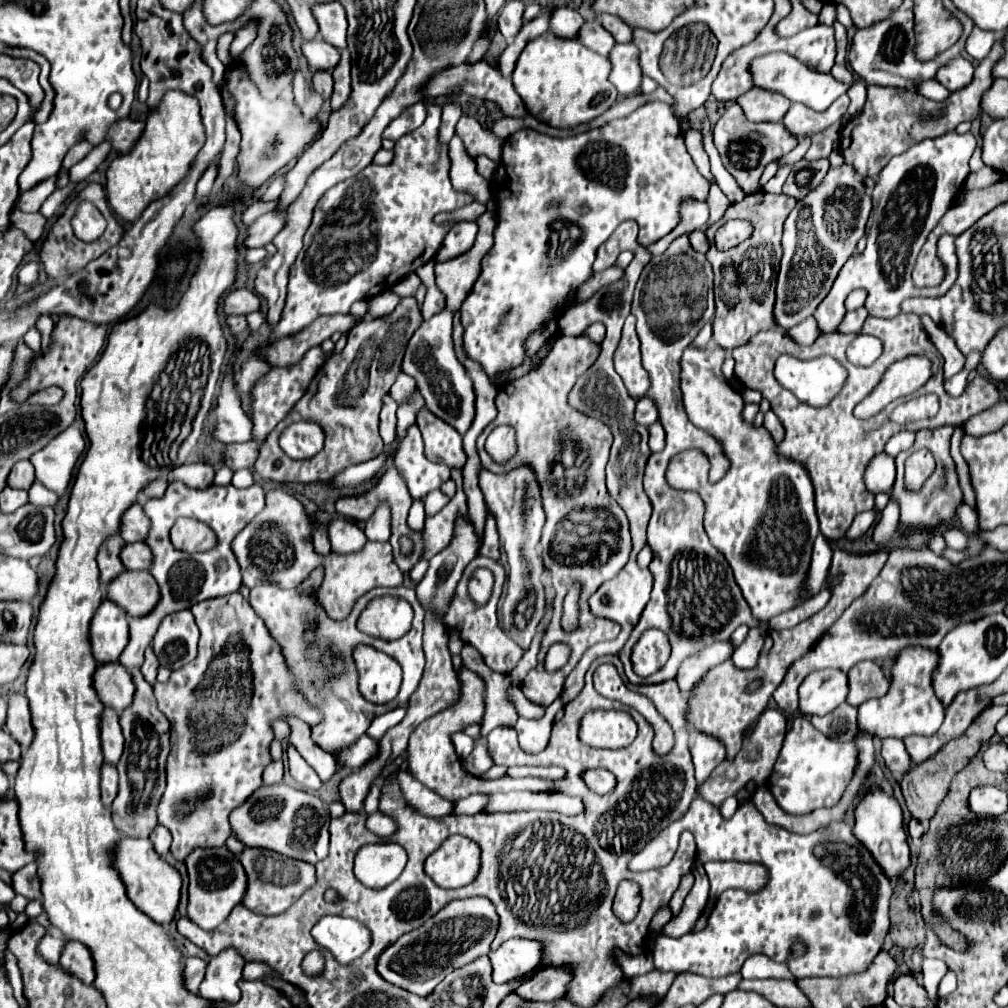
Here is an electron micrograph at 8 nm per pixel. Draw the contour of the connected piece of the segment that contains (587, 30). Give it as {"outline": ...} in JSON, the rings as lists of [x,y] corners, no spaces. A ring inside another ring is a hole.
{"outline":[[[598,20],[586,22],[584,28],[582,28],[580,34],[578,34],[578,40],[580,40],[580,38],[586,38],[586,40],[580,40],[584,46],[592,48],[594,52],[598,52],[598,54],[602,54],[602,56],[608,56],[610,50],[614,48],[616,40],[614,40],[614,36],[612,36],[608,30],[606,30],[606,34],[604,34],[602,28],[604,28],[604,26],[602,26]]]}

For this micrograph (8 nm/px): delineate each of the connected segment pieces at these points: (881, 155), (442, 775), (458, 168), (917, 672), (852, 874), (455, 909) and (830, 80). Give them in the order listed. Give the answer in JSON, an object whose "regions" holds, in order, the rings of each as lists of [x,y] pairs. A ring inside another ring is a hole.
{"regions":[[[[1002,38],[994,42],[990,54],[976,68],[976,76],[972,84],[968,84],[968,88],[962,88],[960,92],[952,92],[950,98],[944,102],[928,100],[916,94],[914,90],[892,88],[892,86],[868,86],[868,98],[866,98],[864,110],[856,118],[852,118],[840,132],[840,150],[844,160],[852,164],[858,176],[862,178],[876,176],[892,156],[902,154],[922,138],[936,138],[954,130],[960,122],[972,122],[980,112],[982,94],[994,82],[992,68],[996,66],[998,60],[1004,58],[1002,42],[1004,42]],[[906,100],[912,100],[912,102],[906,102]],[[910,108],[916,108],[916,112],[914,110],[910,112]]],[[[464,664],[456,670],[456,676],[460,682],[459,702],[442,710],[442,712],[438,712],[438,714],[434,714],[432,718],[424,720],[420,726],[416,726],[416,730],[410,736],[410,744],[408,744],[408,752],[406,752],[406,758],[410,760],[410,772],[422,784],[426,784],[430,790],[438,792],[440,796],[444,796],[450,802],[462,800],[472,794],[490,795],[496,794],[496,792],[510,792],[510,790],[530,790],[530,792],[558,790],[556,782],[552,782],[552,780],[530,780],[528,778],[522,782],[522,778],[510,778],[510,776],[502,776],[496,780],[482,780],[482,778],[464,770],[464,766],[454,750],[452,734],[462,732],[468,725],[481,722],[486,706],[486,687],[482,678],[476,672],[472,672],[470,668],[466,668]]],[[[454,134],[454,138],[450,140],[450,154],[452,154],[450,176],[452,176],[454,188],[468,188],[468,192],[472,192],[472,196],[476,196],[478,202],[486,204],[492,198],[490,188],[488,188],[488,180],[484,180],[476,172],[476,162],[468,158],[464,142],[458,134]]],[[[912,646],[904,648],[892,666],[892,688],[886,696],[864,702],[858,708],[858,728],[878,738],[906,738],[912,734],[932,736],[944,720],[944,708],[932,692],[932,668],[936,668],[936,650]]],[[[696,794],[682,818],[650,840],[642,852],[634,854],[628,868],[644,872],[667,866],[678,848],[681,833],[690,830],[696,838],[698,860],[702,864],[708,860],[756,860],[768,864],[772,880],[768,880],[764,892],[756,894],[726,890],[718,898],[706,928],[700,932],[690,932],[682,938],[656,934],[652,956],[658,970],[722,978],[740,972],[744,960],[752,954],[766,954],[776,962],[786,962],[794,938],[800,936],[808,952],[804,958],[788,962],[792,976],[840,978],[866,970],[882,950],[890,928],[888,902],[892,882],[884,876],[872,854],[854,838],[846,822],[834,822],[802,836],[764,822],[752,800],[742,802],[732,818],[724,818],[718,806],[706,802],[700,794]],[[858,902],[860,914],[856,908]]],[[[484,896],[452,900],[420,928],[400,936],[378,960],[378,974],[394,986],[412,994],[428,996],[450,972],[462,968],[478,956],[488,954],[490,942],[498,932],[498,914],[494,904]]],[[[774,52],[774,54],[766,54],[752,60],[752,74],[754,74],[755,86],[762,86],[772,92],[780,92],[792,102],[806,104],[812,110],[826,110],[838,96],[842,96],[848,90],[848,86],[838,82],[832,74],[816,72],[786,52]]]]}

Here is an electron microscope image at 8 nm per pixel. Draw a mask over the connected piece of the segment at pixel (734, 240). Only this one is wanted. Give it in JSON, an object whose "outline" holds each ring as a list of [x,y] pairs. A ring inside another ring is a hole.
{"outline":[[[728,220],[722,224],[714,236],[718,250],[730,250],[752,236],[752,224],[748,220]]]}

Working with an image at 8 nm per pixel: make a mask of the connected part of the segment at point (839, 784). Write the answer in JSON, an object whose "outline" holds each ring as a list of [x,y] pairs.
{"outline":[[[798,716],[784,738],[784,746],[770,776],[770,792],[778,806],[790,814],[810,814],[818,808],[832,808],[840,802],[856,766],[858,748],[854,742],[832,742],[818,732],[806,716]]]}

